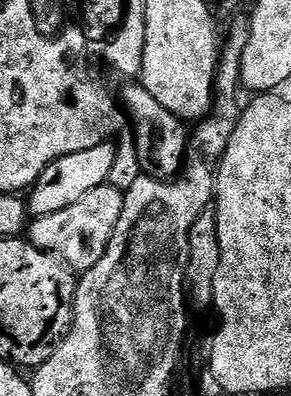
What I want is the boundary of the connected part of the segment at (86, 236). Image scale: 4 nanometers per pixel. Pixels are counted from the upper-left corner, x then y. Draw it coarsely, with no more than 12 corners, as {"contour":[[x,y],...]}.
{"contour":[[103,185],[28,227],[75,272],[104,257],[124,209]]}

